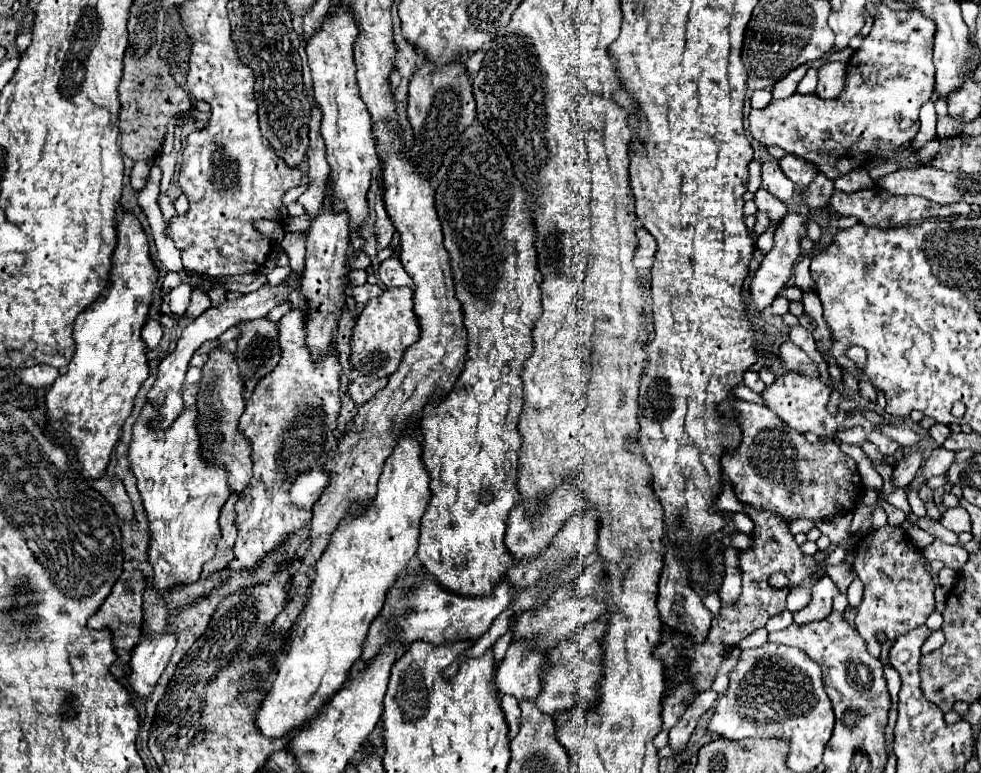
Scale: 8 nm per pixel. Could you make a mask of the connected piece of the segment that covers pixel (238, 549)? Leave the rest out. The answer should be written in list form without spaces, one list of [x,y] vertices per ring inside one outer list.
[[[299,304],[299,308],[289,310],[279,320],[279,342],[283,348],[281,360],[275,370],[259,380],[257,388],[253,390],[251,398],[245,404],[245,412],[239,422],[239,430],[251,440],[253,446],[253,478],[243,490],[237,502],[237,542],[235,542],[235,558],[229,562],[231,570],[245,570],[253,568],[265,554],[275,550],[287,534],[301,528],[305,522],[311,520],[311,506],[319,500],[319,494],[325,490],[329,478],[327,470],[323,470],[323,462],[327,462],[327,454],[335,450],[335,434],[337,434],[337,416],[341,408],[339,400],[339,386],[341,386],[341,364],[335,352],[319,356],[313,360],[307,348],[307,334],[305,334],[305,318],[307,308]]]

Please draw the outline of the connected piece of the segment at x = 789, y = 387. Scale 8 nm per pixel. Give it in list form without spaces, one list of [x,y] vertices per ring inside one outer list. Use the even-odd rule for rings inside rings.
[[[787,372],[787,374],[779,376],[771,386],[767,386],[761,392],[761,398],[763,398],[763,402],[769,410],[773,410],[789,428],[799,430],[801,434],[815,432],[821,438],[835,438],[835,434],[839,430],[853,428],[853,426],[863,426],[867,430],[867,440],[871,440],[883,456],[895,453],[899,444],[889,440],[887,436],[883,436],[879,430],[873,430],[873,424],[863,418],[862,407],[854,399],[845,396],[842,402],[838,404],[838,413],[836,415],[829,414],[827,412],[829,394],[831,394],[831,388],[825,386],[819,378],[807,378],[807,376],[801,376],[801,374],[795,374],[795,372]]]

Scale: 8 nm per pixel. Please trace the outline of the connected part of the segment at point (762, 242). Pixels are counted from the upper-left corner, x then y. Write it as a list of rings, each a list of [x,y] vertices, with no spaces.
[[[769,226],[769,228],[767,228],[767,230],[757,238],[757,248],[763,250],[763,252],[769,252],[769,250],[771,250],[773,234],[775,234],[775,226]]]

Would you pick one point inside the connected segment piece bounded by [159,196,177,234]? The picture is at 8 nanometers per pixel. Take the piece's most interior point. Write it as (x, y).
(165, 204)

